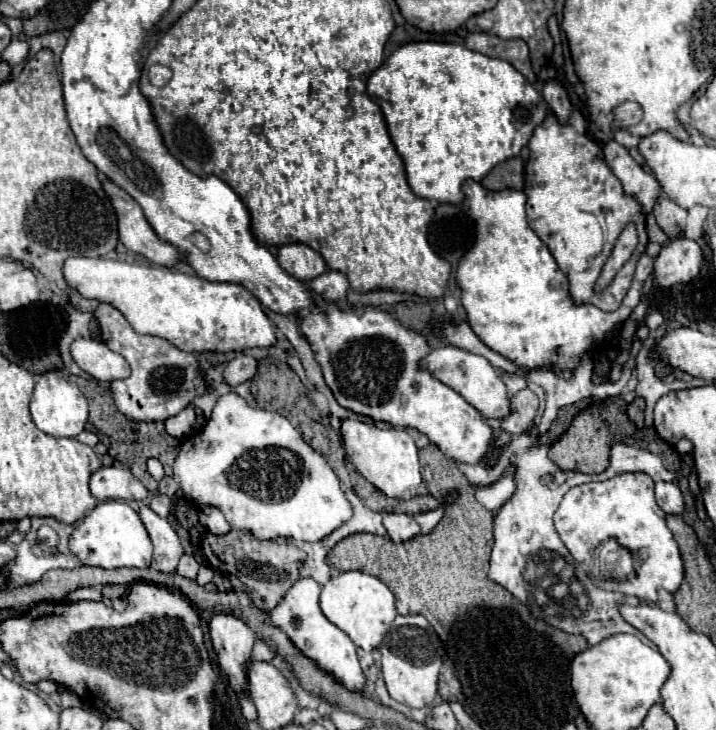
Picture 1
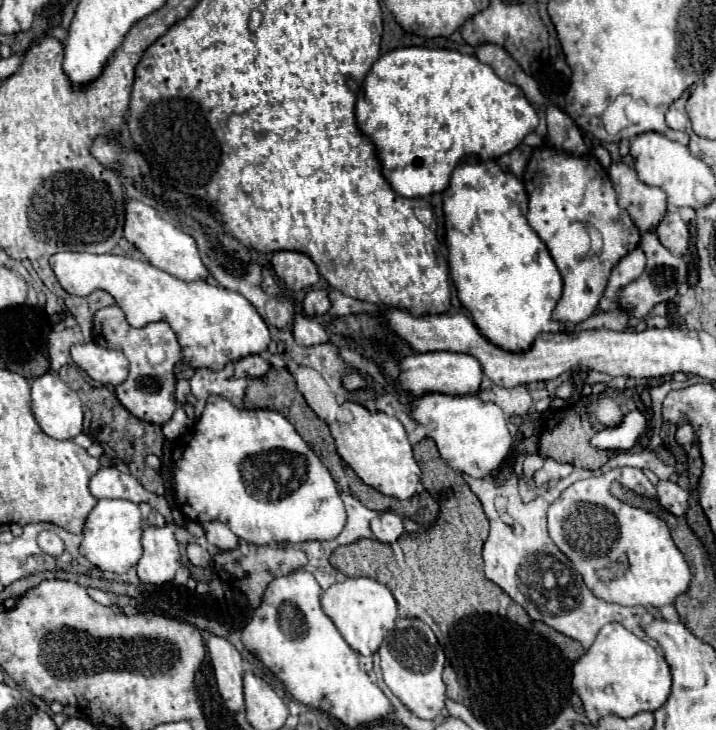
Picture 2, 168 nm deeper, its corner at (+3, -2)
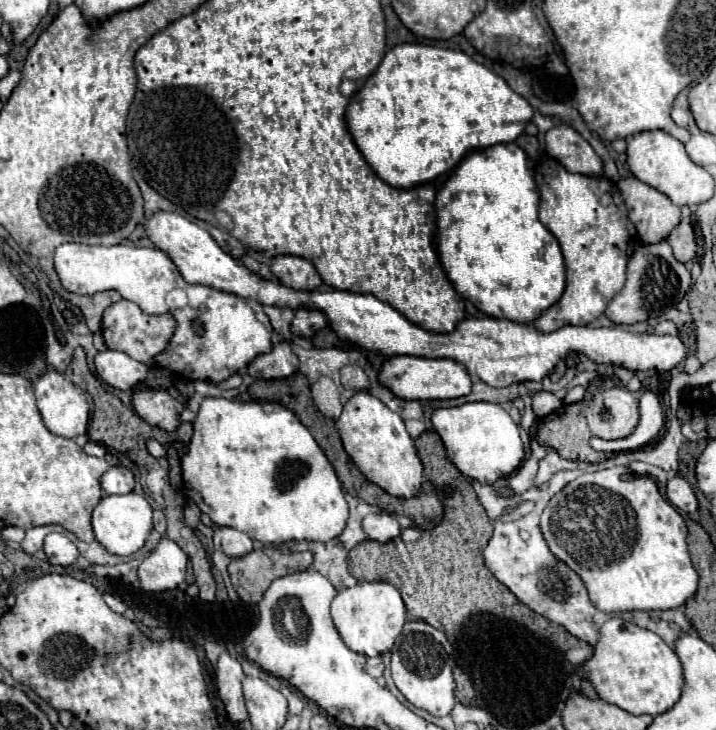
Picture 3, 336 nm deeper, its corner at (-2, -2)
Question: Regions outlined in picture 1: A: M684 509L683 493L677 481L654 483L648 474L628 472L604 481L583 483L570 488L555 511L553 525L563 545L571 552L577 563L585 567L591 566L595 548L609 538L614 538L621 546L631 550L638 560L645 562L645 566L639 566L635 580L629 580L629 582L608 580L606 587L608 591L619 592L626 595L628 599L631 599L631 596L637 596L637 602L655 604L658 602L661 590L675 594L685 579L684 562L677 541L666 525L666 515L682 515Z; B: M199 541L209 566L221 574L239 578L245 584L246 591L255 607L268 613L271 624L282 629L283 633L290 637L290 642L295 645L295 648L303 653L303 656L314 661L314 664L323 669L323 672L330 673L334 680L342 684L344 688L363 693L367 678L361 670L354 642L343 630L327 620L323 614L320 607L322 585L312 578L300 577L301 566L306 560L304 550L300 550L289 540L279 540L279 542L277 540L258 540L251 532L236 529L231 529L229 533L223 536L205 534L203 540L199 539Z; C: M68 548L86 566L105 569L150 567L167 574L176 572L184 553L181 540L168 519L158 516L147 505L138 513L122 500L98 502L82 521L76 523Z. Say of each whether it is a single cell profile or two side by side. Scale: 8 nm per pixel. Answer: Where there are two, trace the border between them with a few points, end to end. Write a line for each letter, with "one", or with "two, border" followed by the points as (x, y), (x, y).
A: two, border (654, 483), (653, 490), (656, 503), (666, 514)
B: two, border (299, 576), (286, 590), (282, 598), (267, 612)
C: two, border (139, 513), (140, 520), (151, 542), (150, 566)

